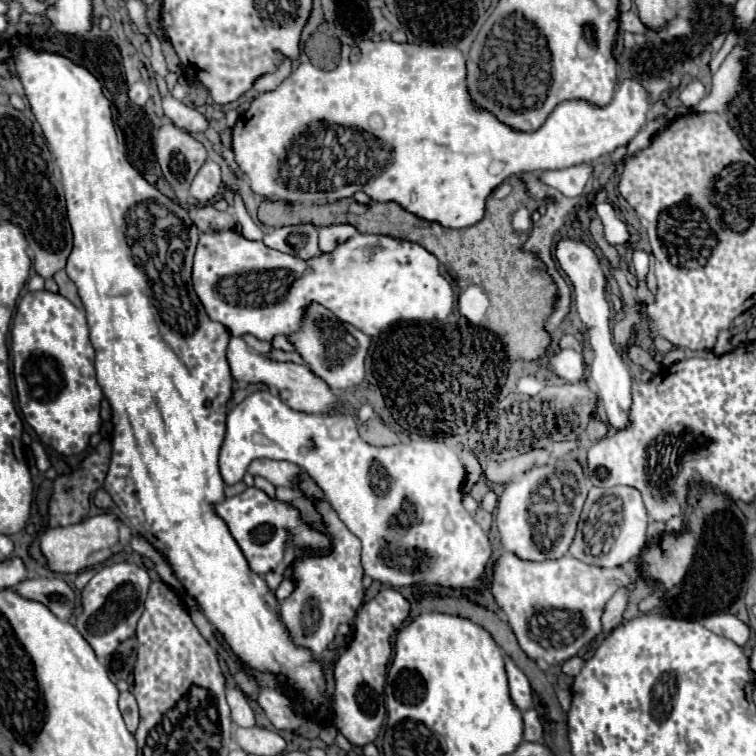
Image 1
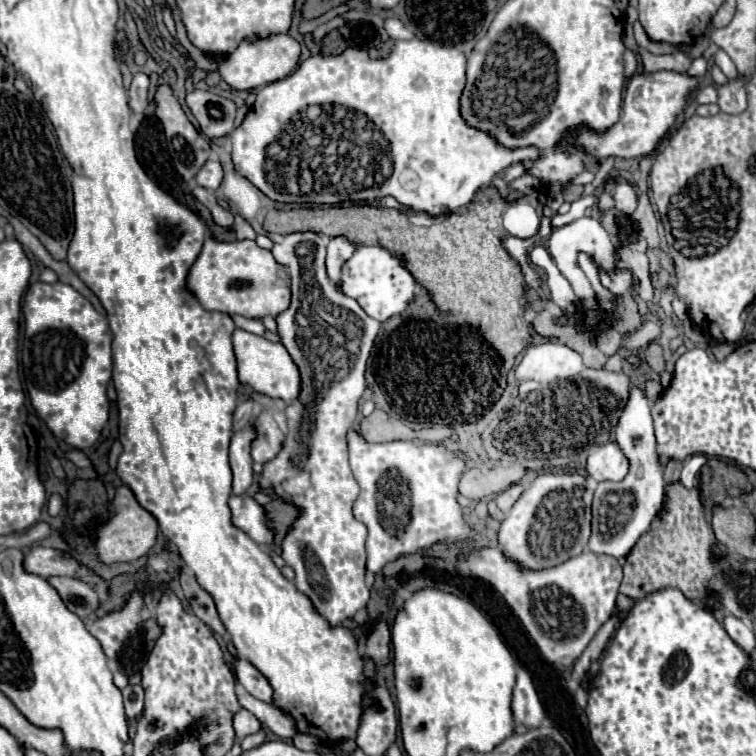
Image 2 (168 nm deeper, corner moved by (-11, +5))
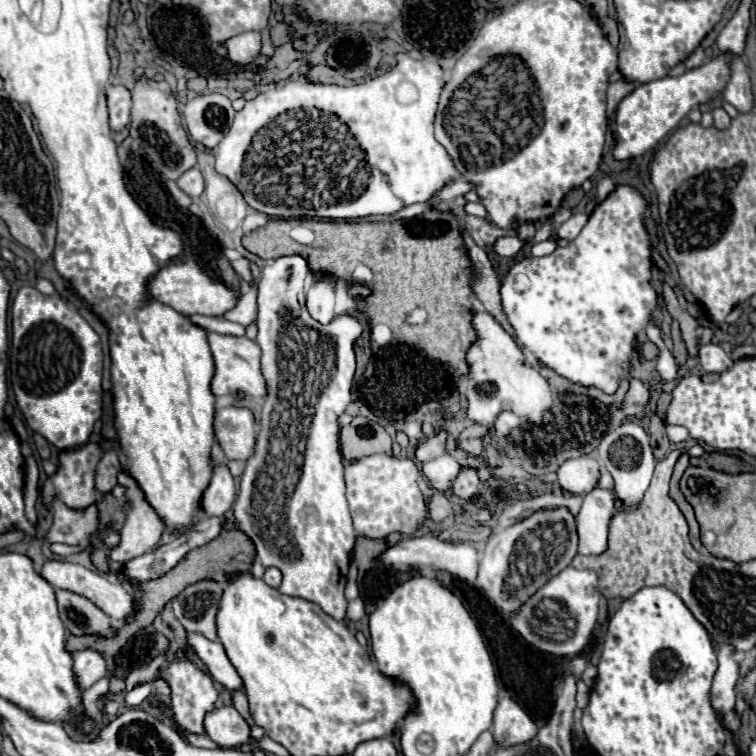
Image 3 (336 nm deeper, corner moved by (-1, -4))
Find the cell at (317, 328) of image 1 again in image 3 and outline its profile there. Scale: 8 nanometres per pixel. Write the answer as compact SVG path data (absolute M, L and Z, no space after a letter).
M299 255L267 261L261 273L257 287L259 333L255 341L261 347L261 371L267 381L267 395L261 413L261 427L255 439L255 451L241 475L233 515L237 529L253 541L257 561L261 561L263 567L281 569L281 593L313 601L331 617L343 619L347 601L343 597L345 577L341 571L349 571L355 529L345 499L343 459L339 451L339 415L351 401L351 383L355 375L353 343L361 335L363 327L351 315L335 317L329 325L309 319L303 293L309 273L311 271L305 259Z

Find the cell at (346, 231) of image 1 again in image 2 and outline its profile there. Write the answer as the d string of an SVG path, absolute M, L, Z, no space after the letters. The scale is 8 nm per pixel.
M347 236L329 238L329 244L327 244L327 274L329 274L329 278L335 286L339 286L339 274L341 274L343 262L347 258L351 258L355 248L357 248L357 244L351 242Z

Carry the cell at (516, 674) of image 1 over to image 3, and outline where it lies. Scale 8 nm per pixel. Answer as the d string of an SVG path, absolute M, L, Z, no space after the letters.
M507 691L501 693L499 705L493 715L493 739L499 747L511 747L527 743L537 735L537 725L531 717L509 697Z

